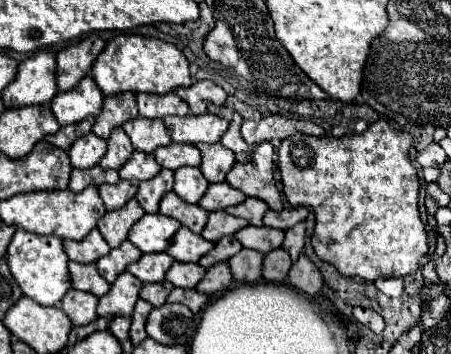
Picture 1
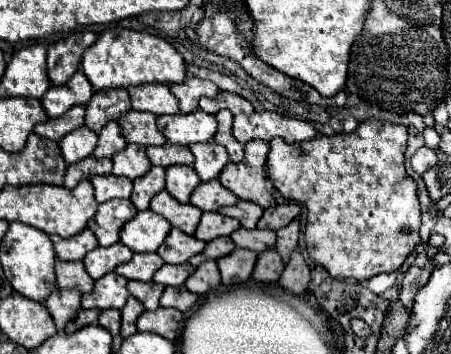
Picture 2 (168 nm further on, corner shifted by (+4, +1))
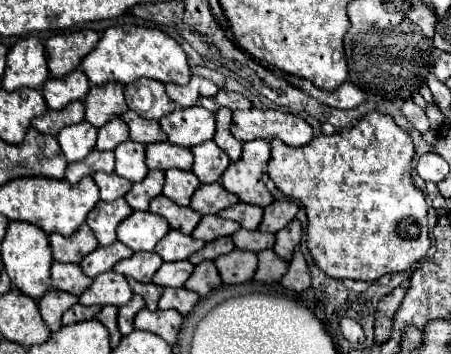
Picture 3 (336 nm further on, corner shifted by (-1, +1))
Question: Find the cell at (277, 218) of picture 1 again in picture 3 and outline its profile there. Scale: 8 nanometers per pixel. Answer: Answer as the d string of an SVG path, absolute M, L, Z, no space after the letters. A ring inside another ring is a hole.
M275 200L273 204L269 204L267 208L263 208L265 216L263 216L263 222L259 226L261 232L279 232L281 228L285 228L297 214L299 206L297 202L291 202L291 200Z

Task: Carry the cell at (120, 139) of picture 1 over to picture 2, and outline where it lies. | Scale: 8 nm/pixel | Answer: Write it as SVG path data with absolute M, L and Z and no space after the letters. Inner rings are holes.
M108 122L98 132L98 144L94 150L94 158L112 158L116 152L126 148L126 138L122 138L122 130L118 122Z

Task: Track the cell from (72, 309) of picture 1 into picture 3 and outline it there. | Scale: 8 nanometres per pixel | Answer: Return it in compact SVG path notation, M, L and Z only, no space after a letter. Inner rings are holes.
M49 290L41 300L39 300L39 310L43 320L47 322L47 326L51 328L51 332L59 330L61 324L61 316L65 310L69 310L71 306L77 304L77 296L63 292L63 290Z

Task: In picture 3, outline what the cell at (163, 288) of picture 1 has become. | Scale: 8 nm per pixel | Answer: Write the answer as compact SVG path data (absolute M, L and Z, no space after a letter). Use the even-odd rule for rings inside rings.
M129 278L129 286L131 286L131 290L135 294L139 294L139 296L145 298L149 310L157 310L157 302L159 302L159 298L163 294L163 288L161 286L155 286L153 282L151 284L141 284L141 282L133 280L133 278Z

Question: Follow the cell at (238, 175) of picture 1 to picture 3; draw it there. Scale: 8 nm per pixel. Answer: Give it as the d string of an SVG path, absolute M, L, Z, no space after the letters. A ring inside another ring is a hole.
M251 140L243 144L243 156L239 162L229 164L221 184L225 190L237 194L241 202L255 206L269 206L273 202L271 192L263 182L263 168L269 160L271 146L265 140Z

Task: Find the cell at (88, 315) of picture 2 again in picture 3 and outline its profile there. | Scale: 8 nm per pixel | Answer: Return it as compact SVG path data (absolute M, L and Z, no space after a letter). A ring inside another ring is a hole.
M81 304L73 306L73 312L75 312L77 320L93 320L99 310L101 310L101 306L81 306Z

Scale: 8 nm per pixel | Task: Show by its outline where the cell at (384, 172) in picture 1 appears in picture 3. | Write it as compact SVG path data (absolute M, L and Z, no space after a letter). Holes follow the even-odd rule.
M369 112L357 126L335 132L333 136L319 134L303 148L291 148L279 138L271 142L267 174L287 198L295 198L305 206L309 218L307 248L315 264L327 276L337 280L351 278L373 282L383 274L409 270L415 262L425 258L431 244L427 204L423 192L411 182L413 154L415 148L411 136L399 128L391 116L379 112Z

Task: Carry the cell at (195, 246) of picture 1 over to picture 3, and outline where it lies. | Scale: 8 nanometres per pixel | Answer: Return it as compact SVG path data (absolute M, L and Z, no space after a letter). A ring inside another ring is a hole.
M169 230L167 236L155 246L155 252L165 260L165 262L177 262L177 260L187 260L193 252L203 250L205 242L195 240L193 236L187 236L179 230Z

